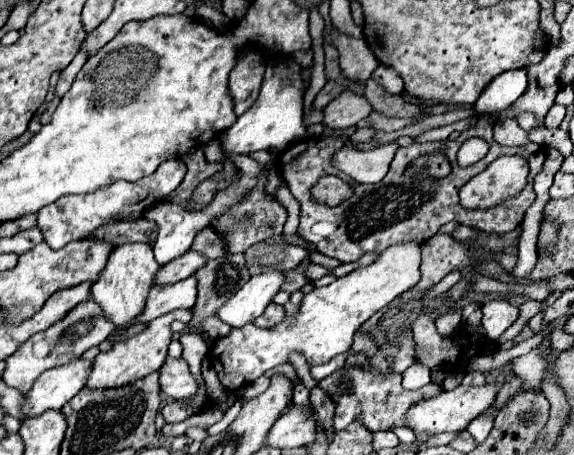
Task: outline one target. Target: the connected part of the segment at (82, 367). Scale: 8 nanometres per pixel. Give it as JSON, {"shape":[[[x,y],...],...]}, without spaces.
{"shape":[[[76,358],[64,366],[46,370],[24,394],[24,400],[20,404],[24,414],[22,420],[40,416],[46,410],[60,410],[84,388],[90,366],[92,362]]]}

